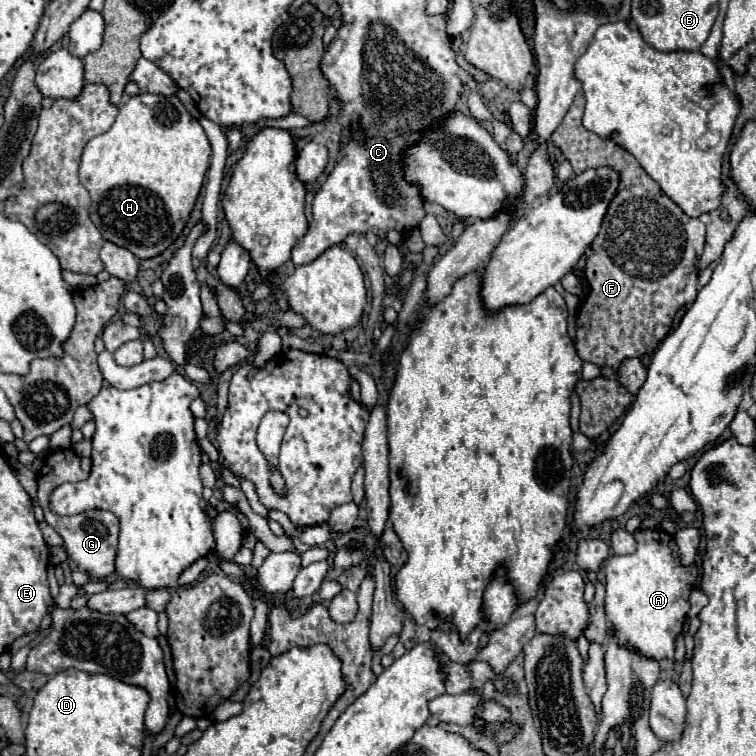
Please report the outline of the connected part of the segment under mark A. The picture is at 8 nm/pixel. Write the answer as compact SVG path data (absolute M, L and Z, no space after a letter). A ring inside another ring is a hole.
M638 529L638 549L634 555L614 555L606 561L606 617L612 623L612 637L620 647L648 659L672 659L674 641L682 631L688 613L688 595L696 585L698 569L682 567L672 535ZM662 535L662 537L660 537Z

